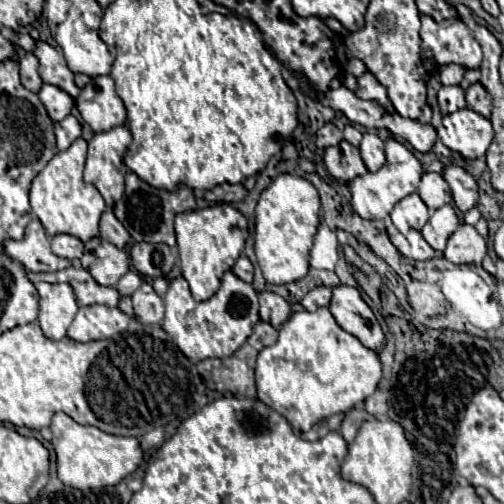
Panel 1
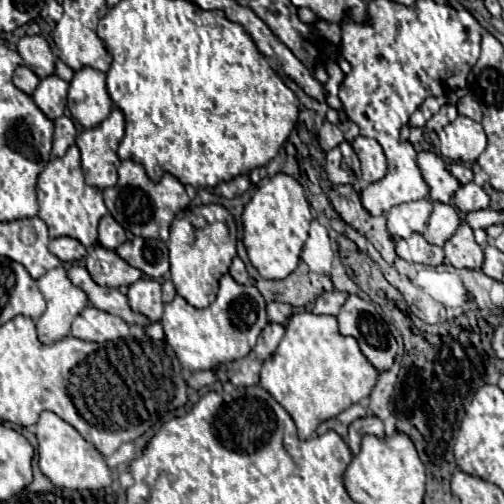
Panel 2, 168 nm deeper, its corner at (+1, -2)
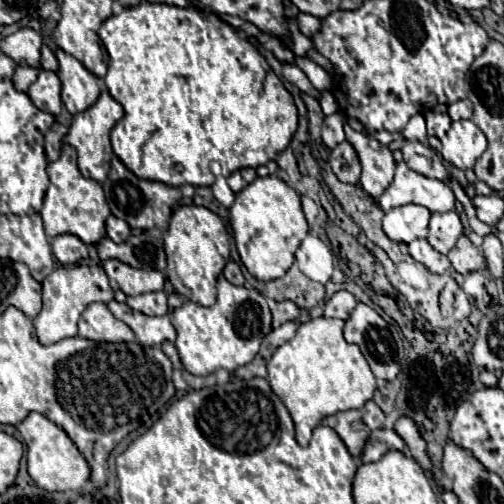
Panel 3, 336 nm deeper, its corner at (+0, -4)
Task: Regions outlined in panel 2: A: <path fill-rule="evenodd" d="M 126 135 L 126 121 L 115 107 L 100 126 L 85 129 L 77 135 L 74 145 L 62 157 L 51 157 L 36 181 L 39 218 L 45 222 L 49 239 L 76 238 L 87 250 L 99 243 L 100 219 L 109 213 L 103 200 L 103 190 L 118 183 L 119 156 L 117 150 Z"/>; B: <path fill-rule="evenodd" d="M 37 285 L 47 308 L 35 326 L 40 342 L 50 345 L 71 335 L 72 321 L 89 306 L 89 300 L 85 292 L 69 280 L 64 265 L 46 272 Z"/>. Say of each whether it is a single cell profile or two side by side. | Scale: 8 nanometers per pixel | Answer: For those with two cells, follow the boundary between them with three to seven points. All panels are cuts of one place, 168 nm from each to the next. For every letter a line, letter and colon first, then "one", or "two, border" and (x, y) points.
A: two, border (75, 143), (80, 153), (80, 164), (85, 182), (102, 191)
B: one

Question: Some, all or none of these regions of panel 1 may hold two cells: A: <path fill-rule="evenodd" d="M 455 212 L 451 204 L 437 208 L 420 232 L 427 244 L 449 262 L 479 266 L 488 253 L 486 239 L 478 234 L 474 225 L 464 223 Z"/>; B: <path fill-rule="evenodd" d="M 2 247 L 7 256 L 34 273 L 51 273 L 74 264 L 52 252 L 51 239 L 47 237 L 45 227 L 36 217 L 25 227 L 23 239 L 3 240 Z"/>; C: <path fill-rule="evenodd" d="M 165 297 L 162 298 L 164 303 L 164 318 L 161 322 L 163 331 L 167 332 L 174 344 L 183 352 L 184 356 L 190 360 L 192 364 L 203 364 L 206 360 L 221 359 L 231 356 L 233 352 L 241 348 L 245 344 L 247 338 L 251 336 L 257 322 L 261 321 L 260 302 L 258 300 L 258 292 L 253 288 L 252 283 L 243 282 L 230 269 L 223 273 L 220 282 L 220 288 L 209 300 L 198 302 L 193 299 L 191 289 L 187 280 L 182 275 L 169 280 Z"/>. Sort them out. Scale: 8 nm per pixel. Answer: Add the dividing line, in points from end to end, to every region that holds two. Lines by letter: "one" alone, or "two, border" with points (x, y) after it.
A: two, border (461, 220), (446, 240), (441, 253)
B: one
C: one

